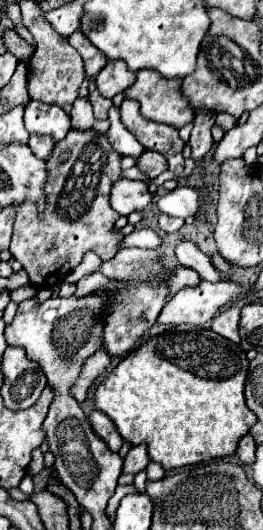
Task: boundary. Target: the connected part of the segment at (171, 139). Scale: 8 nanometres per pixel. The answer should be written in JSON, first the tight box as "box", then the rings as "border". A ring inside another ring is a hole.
{"box":[119,98,185,174],"border":[[[125,98],[119,110],[121,110],[121,122],[143,144],[143,148],[163,154],[169,162],[169,170],[181,174],[185,168],[185,158],[183,158],[185,142],[179,138],[177,130],[167,124],[145,120],[139,114],[139,102],[135,100]]]}

